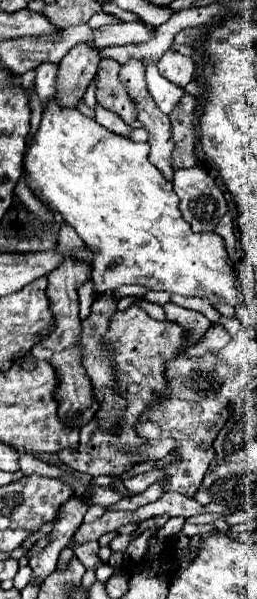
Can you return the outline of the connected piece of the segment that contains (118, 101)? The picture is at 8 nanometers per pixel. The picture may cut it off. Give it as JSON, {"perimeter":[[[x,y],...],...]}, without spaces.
{"perimeter":[[[106,57],[100,61],[100,69],[98,69],[100,81],[96,89],[96,99],[100,105],[116,111],[120,117],[136,119],[136,105],[134,101],[130,101],[126,89],[122,89],[122,83],[118,81],[118,73],[120,73],[118,61]]]}

